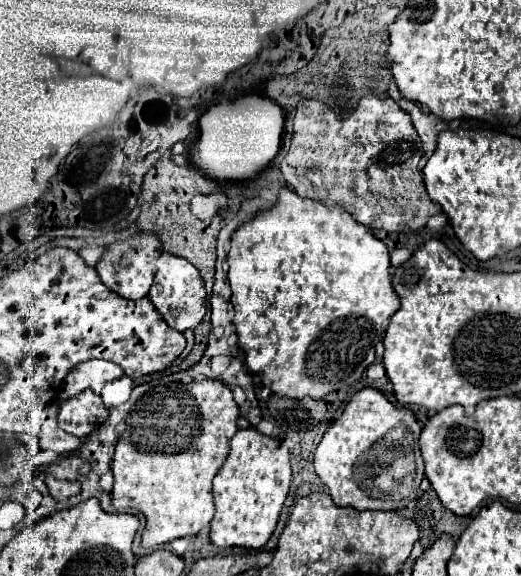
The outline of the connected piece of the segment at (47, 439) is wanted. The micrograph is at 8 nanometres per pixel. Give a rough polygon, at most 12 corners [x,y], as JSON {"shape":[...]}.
{"shape":[[46,406],[42,450],[74,452],[82,442],[56,426],[56,416]]}

